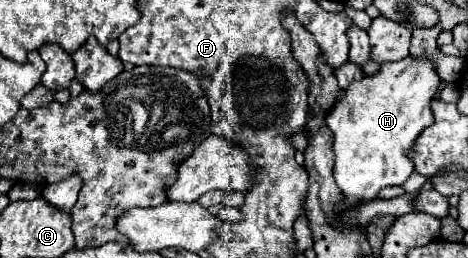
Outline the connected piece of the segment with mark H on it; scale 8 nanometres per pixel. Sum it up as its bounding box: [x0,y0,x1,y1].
[326,55,440,203]

